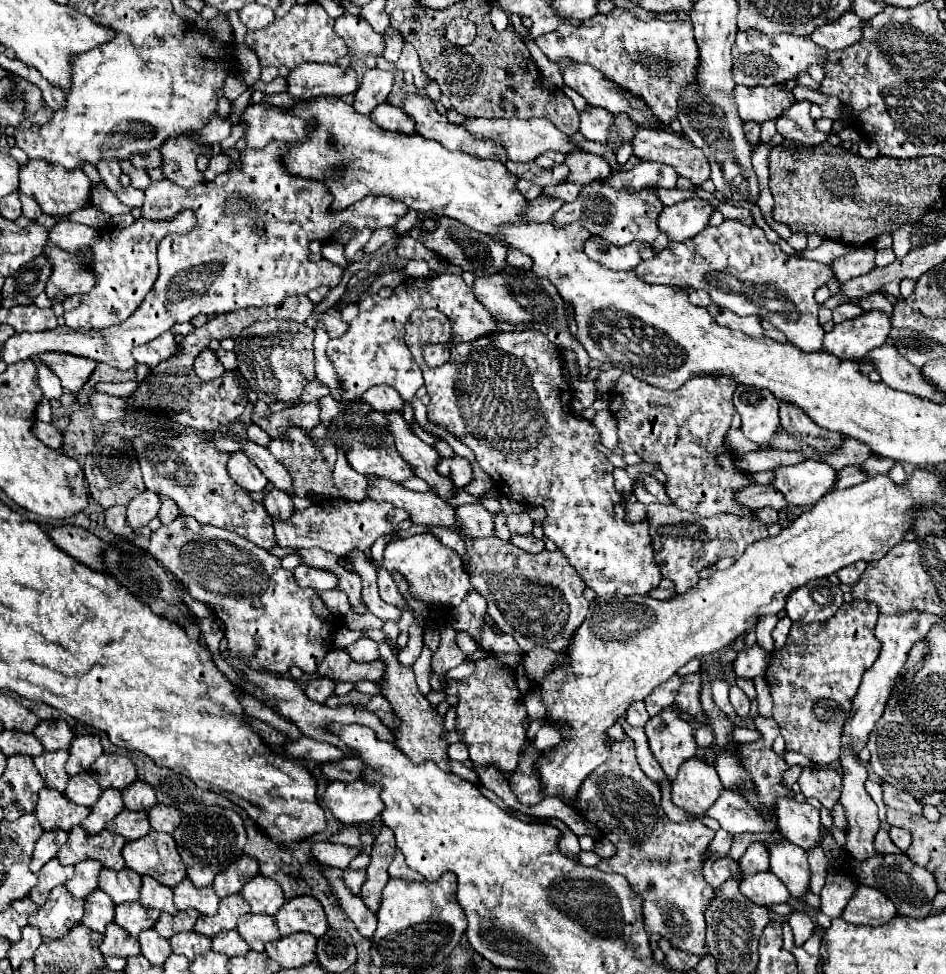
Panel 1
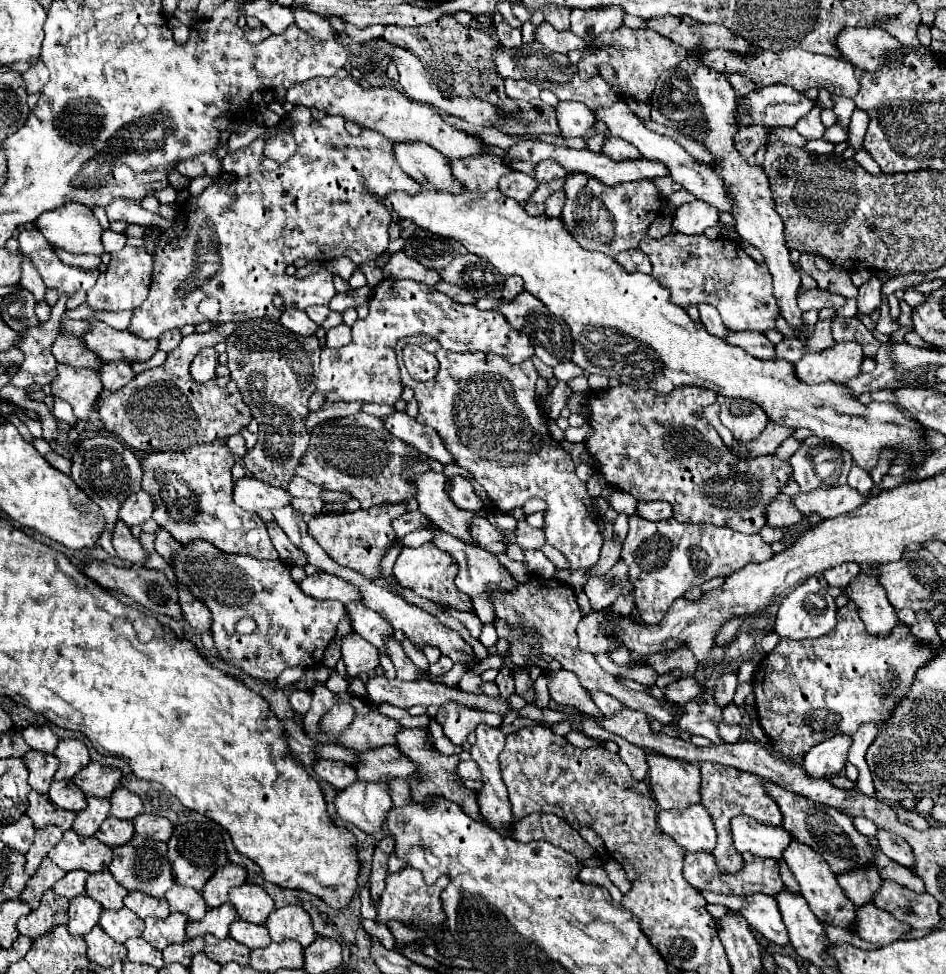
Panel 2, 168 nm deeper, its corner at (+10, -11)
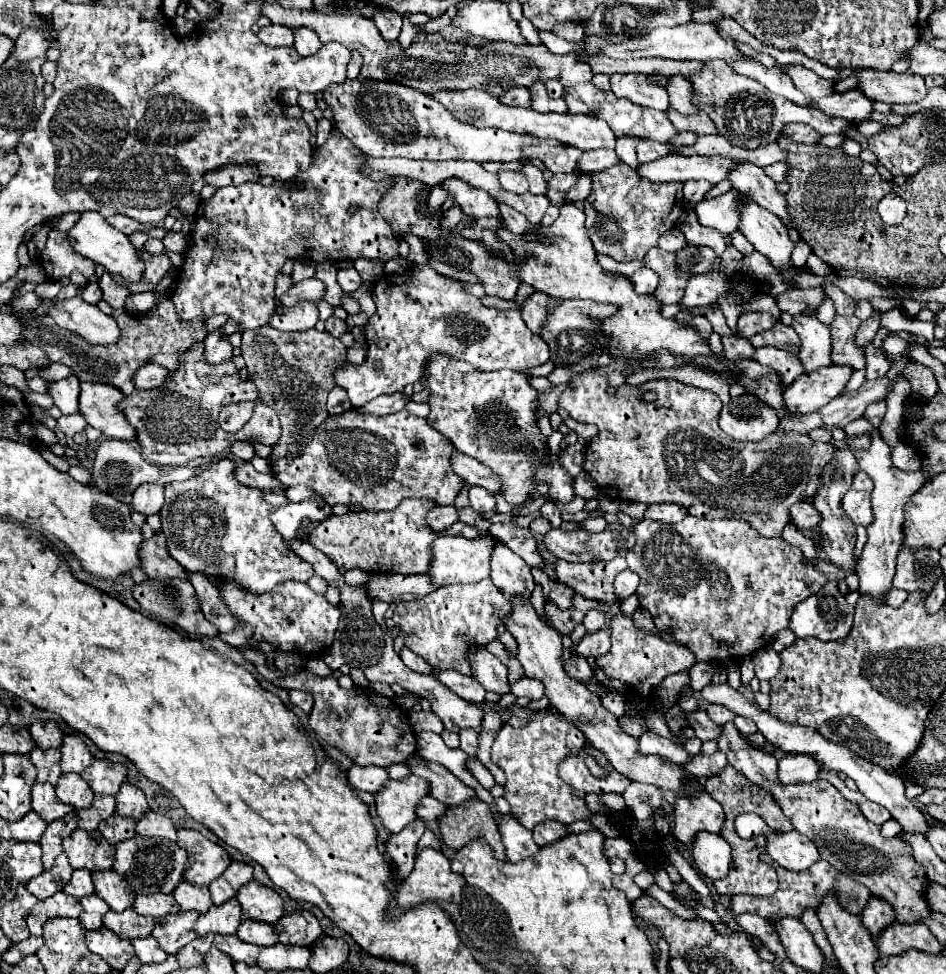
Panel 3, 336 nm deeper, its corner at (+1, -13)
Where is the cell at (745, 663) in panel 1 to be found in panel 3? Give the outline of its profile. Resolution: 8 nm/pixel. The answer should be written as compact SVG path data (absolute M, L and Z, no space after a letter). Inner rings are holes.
M707 704L707 714L713 722L717 724L725 724L725 722L731 722L735 718L735 714L731 714L731 710L727 710L725 706L719 706L719 704Z

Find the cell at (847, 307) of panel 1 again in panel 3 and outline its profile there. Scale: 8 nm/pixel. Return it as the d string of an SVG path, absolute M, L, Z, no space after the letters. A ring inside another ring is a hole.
M867 346L867 350L863 350L865 352L865 360L867 360L867 366L865 366L865 370L867 370L867 380L873 380L873 378L881 378L881 376L885 376L887 372L889 372L889 368L891 368L891 362L889 362L889 358L885 356L885 352L881 350L881 348L877 348L877 346Z

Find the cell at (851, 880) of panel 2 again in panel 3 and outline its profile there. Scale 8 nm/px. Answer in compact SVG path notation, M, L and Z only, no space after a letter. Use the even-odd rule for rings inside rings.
M871 896L871 902L867 902L861 914L861 920L869 928L869 932L877 936L885 926L889 926L895 920L895 912L891 910L891 906L887 906L887 902L883 902L883 898Z

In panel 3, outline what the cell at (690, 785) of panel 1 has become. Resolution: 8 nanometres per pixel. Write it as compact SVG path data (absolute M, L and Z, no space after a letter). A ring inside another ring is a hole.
M701 830L701 834L695 834L695 842L691 842L691 852L697 868L711 880L723 878L727 874L731 862L731 846L721 836Z

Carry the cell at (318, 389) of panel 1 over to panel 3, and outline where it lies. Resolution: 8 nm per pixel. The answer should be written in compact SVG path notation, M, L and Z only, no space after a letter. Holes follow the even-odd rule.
M333 388L333 390L329 392L327 412L329 412L329 414L339 414L339 412L345 412L345 410L351 410L351 402L349 402L347 394L345 394L341 388Z

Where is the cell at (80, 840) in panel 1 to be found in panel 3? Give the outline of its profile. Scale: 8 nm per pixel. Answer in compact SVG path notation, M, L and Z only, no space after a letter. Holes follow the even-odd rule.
M75 830L63 840L63 852L69 858L71 868L87 868L91 872L109 870L115 862L115 848L103 838L103 834Z

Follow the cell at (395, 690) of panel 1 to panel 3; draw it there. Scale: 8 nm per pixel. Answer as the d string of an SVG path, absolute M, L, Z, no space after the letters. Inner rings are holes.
M475 798L467 806L453 806L437 820L441 840L451 848L459 850L473 840L485 840L491 844L497 858L505 858L505 846L487 802Z

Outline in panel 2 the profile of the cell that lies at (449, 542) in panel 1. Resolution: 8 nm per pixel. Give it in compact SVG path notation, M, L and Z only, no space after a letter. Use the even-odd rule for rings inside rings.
M483 624L482 632L479 637L479 641L486 647L489 648L491 646L496 645L497 643L497 633L493 626L493 624Z

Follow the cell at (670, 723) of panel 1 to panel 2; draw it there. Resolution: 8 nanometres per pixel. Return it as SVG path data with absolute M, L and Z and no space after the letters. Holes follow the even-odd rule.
M654 752L646 754L646 758L648 758L650 790L662 810L686 810L692 804L700 804L700 772L696 764L682 764L678 760L656 756Z

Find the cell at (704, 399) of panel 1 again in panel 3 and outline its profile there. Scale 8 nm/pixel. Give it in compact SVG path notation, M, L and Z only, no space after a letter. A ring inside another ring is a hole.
M583 372L571 380L571 386L559 396L559 406L577 422L595 424L599 434L585 448L585 472L591 474L599 490L613 500L643 504L675 502L687 508L695 518L739 518L749 522L761 536L779 536L789 522L791 504L813 496L819 490L819 474L829 464L833 444L817 444L807 434L767 436L759 442L735 442L719 430L721 400L709 390L687 386L677 380L651 380L643 386L619 386L615 394L607 392L609 384L603 374ZM653 390L657 400L645 402L641 396Z

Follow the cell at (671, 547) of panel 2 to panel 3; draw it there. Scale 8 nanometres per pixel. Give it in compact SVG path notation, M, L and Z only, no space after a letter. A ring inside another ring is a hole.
M687 516L679 524L641 520L635 524L635 546L627 552L627 566L639 574L639 604L649 610L659 630L669 632L675 640L687 646L697 660L711 662L741 662L741 656L751 656L771 644L773 636L789 626L793 608L813 592L819 592L827 576L813 566L803 564L799 548L781 538L765 538L747 522L737 518L705 520Z

